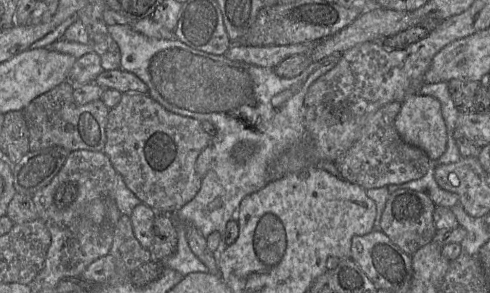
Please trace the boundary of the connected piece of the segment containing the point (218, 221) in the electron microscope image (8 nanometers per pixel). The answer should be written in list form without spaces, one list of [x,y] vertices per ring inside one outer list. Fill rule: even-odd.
[[[110,25],[108,26],[108,32],[113,38],[113,40],[118,44],[118,47],[121,52],[121,67],[120,69],[124,71],[131,72],[135,74],[137,77],[139,77],[147,86],[148,86],[148,94],[157,102],[159,102],[165,109],[167,109],[170,112],[192,117],[200,121],[209,121],[215,126],[216,134],[211,139],[211,145],[213,147],[213,160],[210,164],[210,169],[206,173],[205,176],[201,178],[201,187],[198,191],[198,193],[195,195],[195,197],[186,203],[181,209],[176,211],[175,218],[176,220],[180,221],[182,224],[177,226],[177,238],[178,238],[178,244],[177,244],[177,250],[176,252],[164,259],[160,262],[164,268],[170,268],[173,270],[176,270],[179,272],[183,277],[193,273],[193,272],[203,272],[207,273],[209,272],[207,266],[192,252],[191,248],[189,247],[187,237],[186,237],[186,229],[183,226],[184,224],[192,224],[194,225],[202,234],[203,237],[207,238],[211,233],[218,232],[222,236],[224,235],[226,231],[227,223],[234,218],[239,205],[241,201],[248,196],[251,193],[254,193],[261,188],[263,188],[269,181],[270,181],[270,165],[273,162],[274,159],[276,159],[278,156],[280,156],[282,153],[284,153],[286,150],[288,150],[291,146],[293,146],[296,143],[301,143],[302,140],[306,138],[306,128],[304,126],[304,119],[305,119],[305,110],[304,110],[304,99],[305,95],[308,91],[308,88],[310,85],[315,82],[319,77],[330,71],[335,65],[338,63],[341,54],[332,54],[330,56],[327,56],[317,62],[312,62],[301,74],[299,74],[296,77],[293,78],[282,78],[279,77],[274,69],[272,68],[266,68],[266,67],[260,67],[252,64],[248,64],[242,61],[233,61],[228,59],[225,55],[215,55],[210,54],[207,52],[203,52],[197,49],[194,49],[184,42],[174,38],[174,39],[157,39],[157,38],[151,38],[147,37],[137,31],[135,31],[132,28],[132,25]],[[238,144],[248,144],[252,147],[252,153],[250,156],[248,156],[243,162],[237,161],[233,157],[233,150]]]

